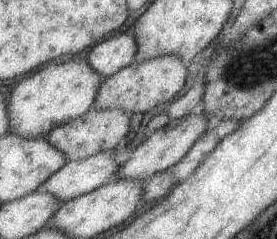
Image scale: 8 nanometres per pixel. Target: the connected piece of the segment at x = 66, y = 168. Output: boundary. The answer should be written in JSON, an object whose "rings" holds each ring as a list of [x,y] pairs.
{"rings":[[[107,150],[88,158],[65,162],[36,189],[50,193],[59,202],[85,195],[114,179],[116,169],[114,150]]]}

